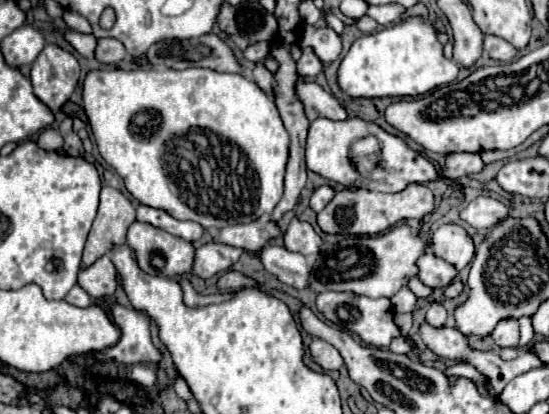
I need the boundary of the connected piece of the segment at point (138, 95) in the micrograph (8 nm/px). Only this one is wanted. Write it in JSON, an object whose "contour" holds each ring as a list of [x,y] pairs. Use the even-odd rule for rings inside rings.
{"contour":[[[97,69],[97,71],[89,71],[83,83],[83,107],[91,125],[91,133],[95,137],[97,149],[101,153],[101,157],[121,175],[121,179],[125,181],[127,191],[141,203],[145,205],[153,205],[157,209],[165,209],[169,213],[173,213],[173,217],[177,219],[189,219],[199,223],[201,227],[209,229],[209,227],[229,227],[229,225],[237,225],[237,223],[251,223],[255,219],[259,219],[261,215],[269,215],[275,205],[281,201],[283,197],[283,175],[285,175],[285,165],[287,165],[287,155],[289,155],[289,135],[283,127],[283,121],[279,117],[279,111],[275,107],[275,101],[265,95],[255,81],[249,81],[245,77],[241,77],[239,73],[217,73],[213,69],[183,69],[183,71],[175,71],[175,69]],[[191,129],[201,131],[203,135],[207,135],[209,139],[209,149],[203,151],[203,155],[199,157],[199,161],[193,159],[193,167],[179,167],[179,165],[165,165],[165,153],[167,147],[171,145],[171,141],[175,137],[183,137],[187,135]]]}

